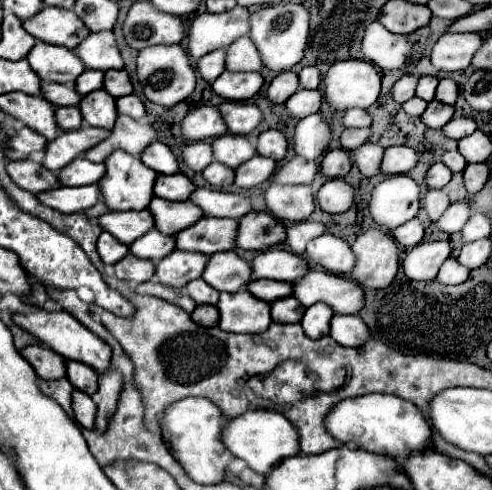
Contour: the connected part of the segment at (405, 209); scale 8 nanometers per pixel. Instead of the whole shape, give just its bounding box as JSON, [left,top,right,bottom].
[369,175,421,229]

